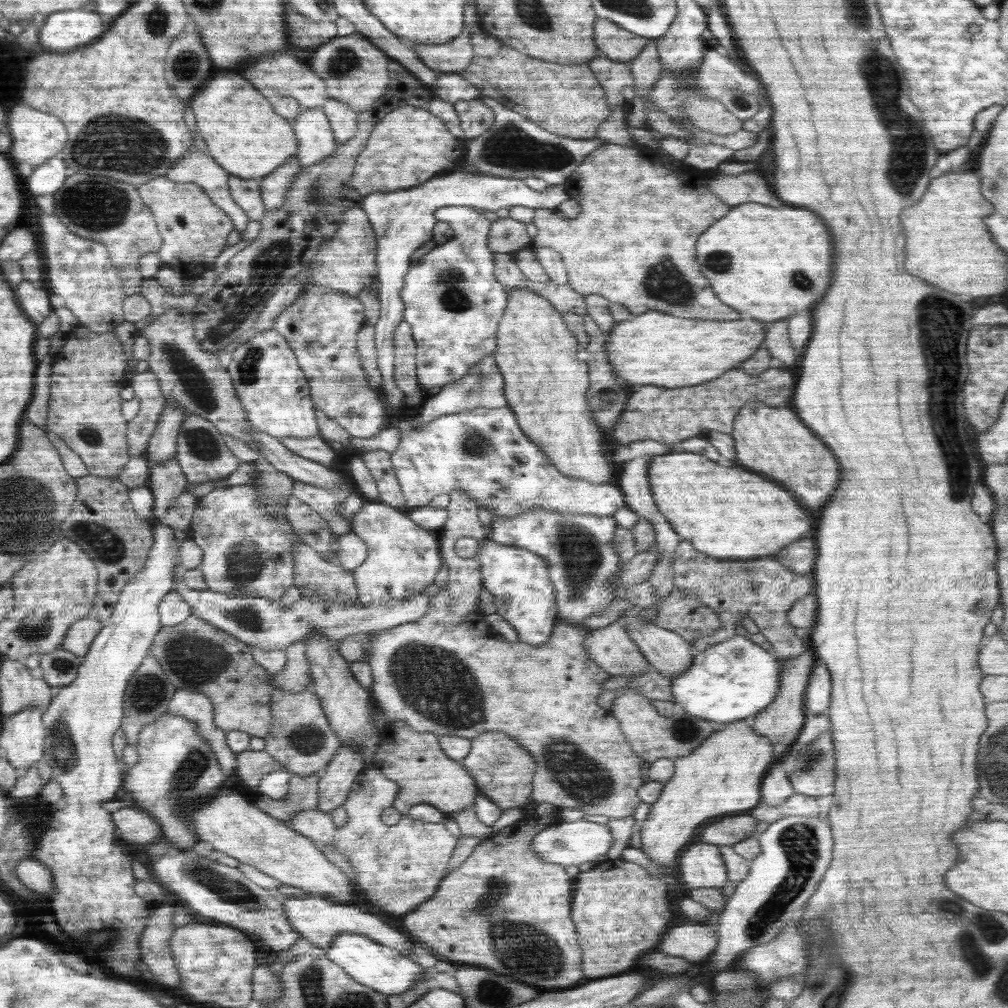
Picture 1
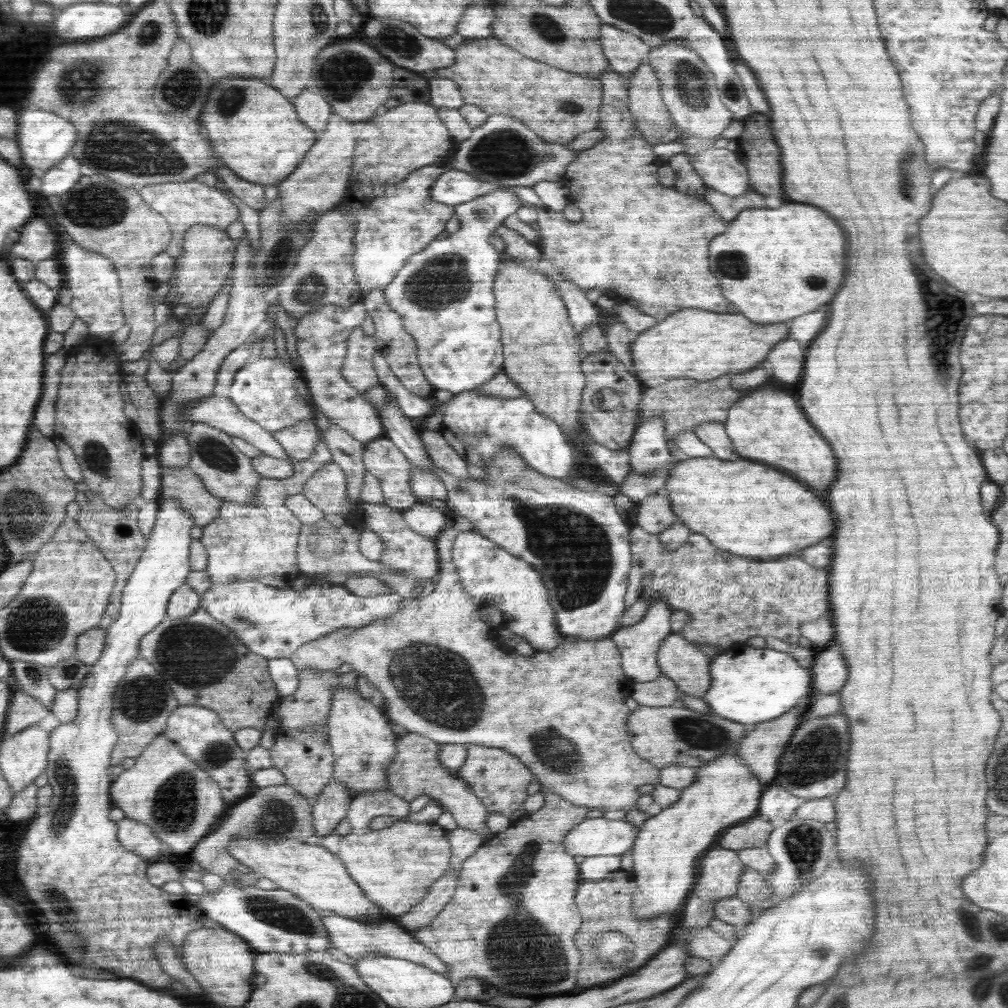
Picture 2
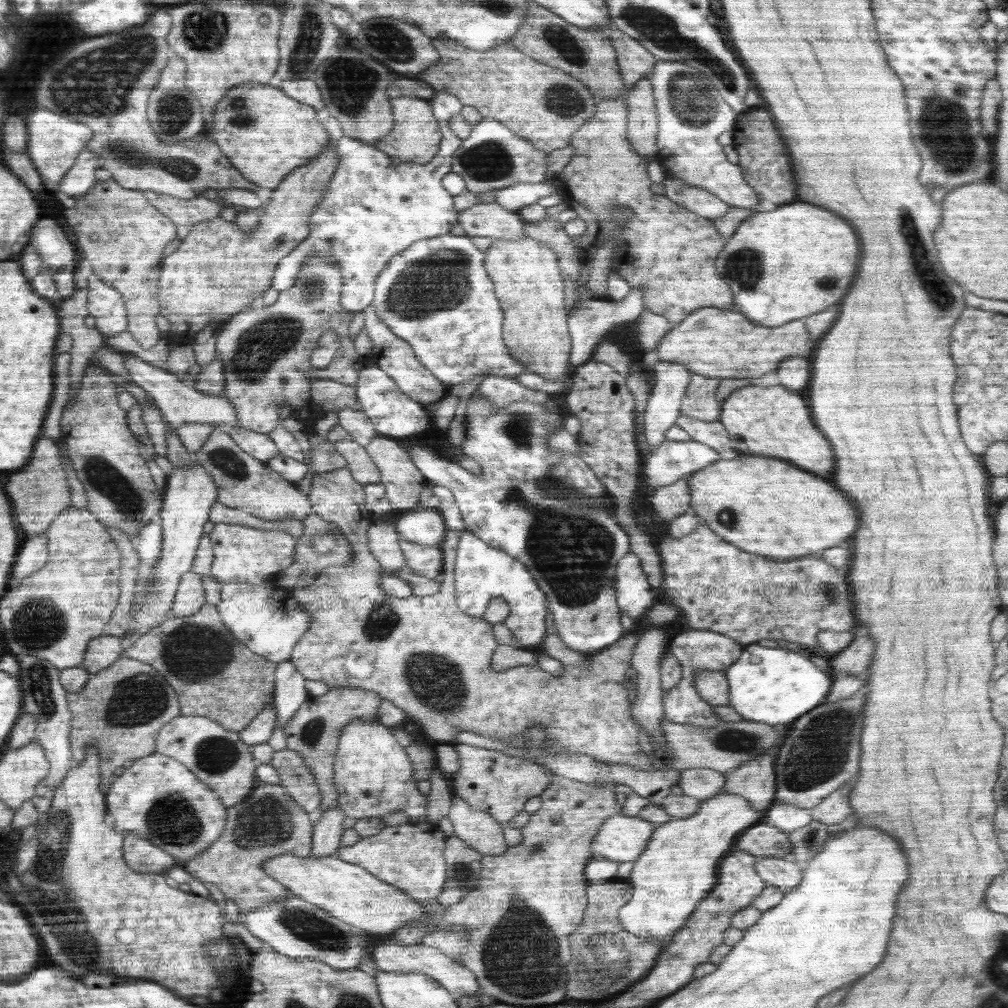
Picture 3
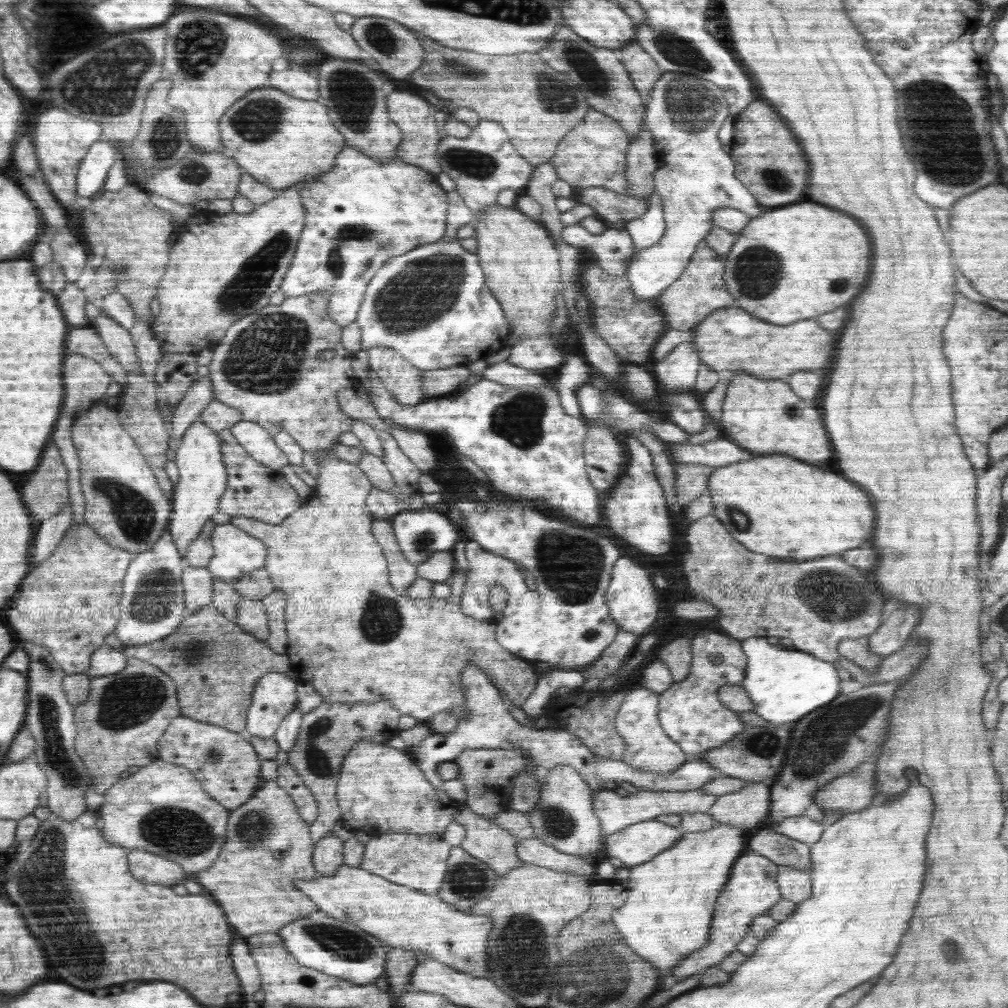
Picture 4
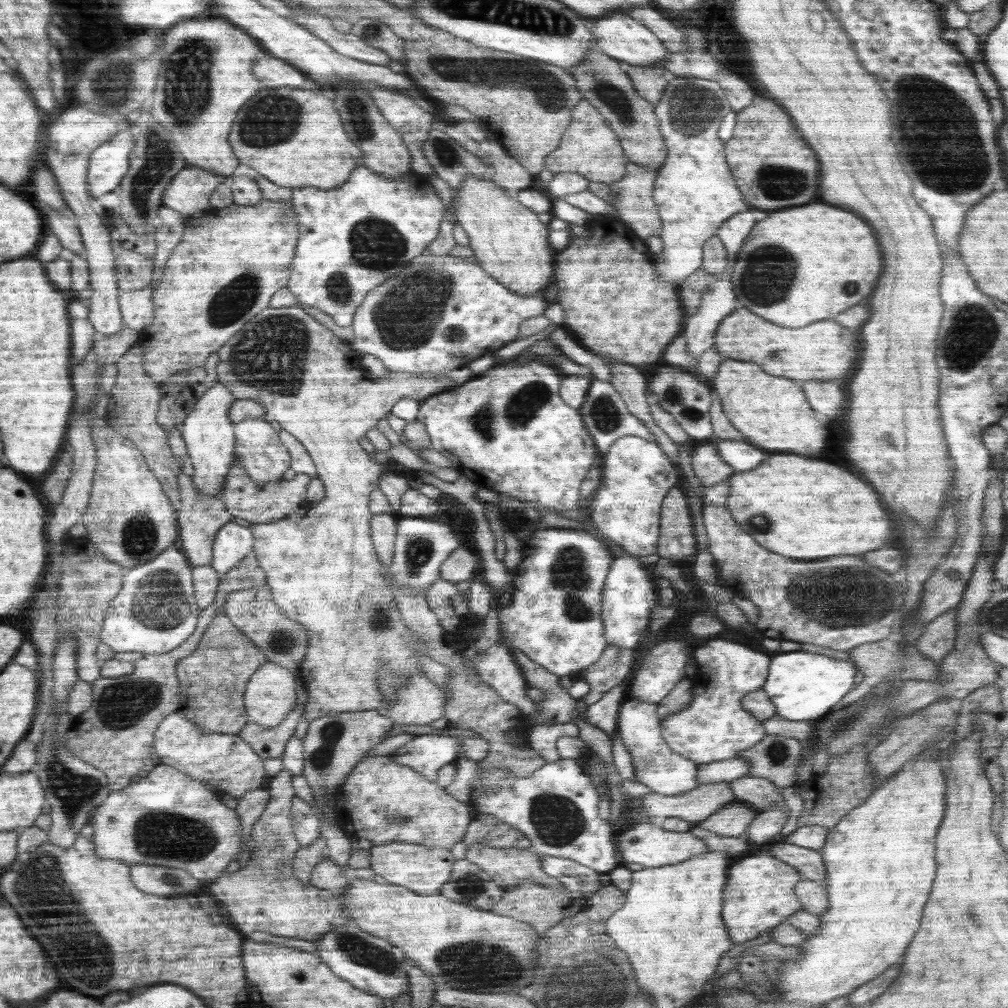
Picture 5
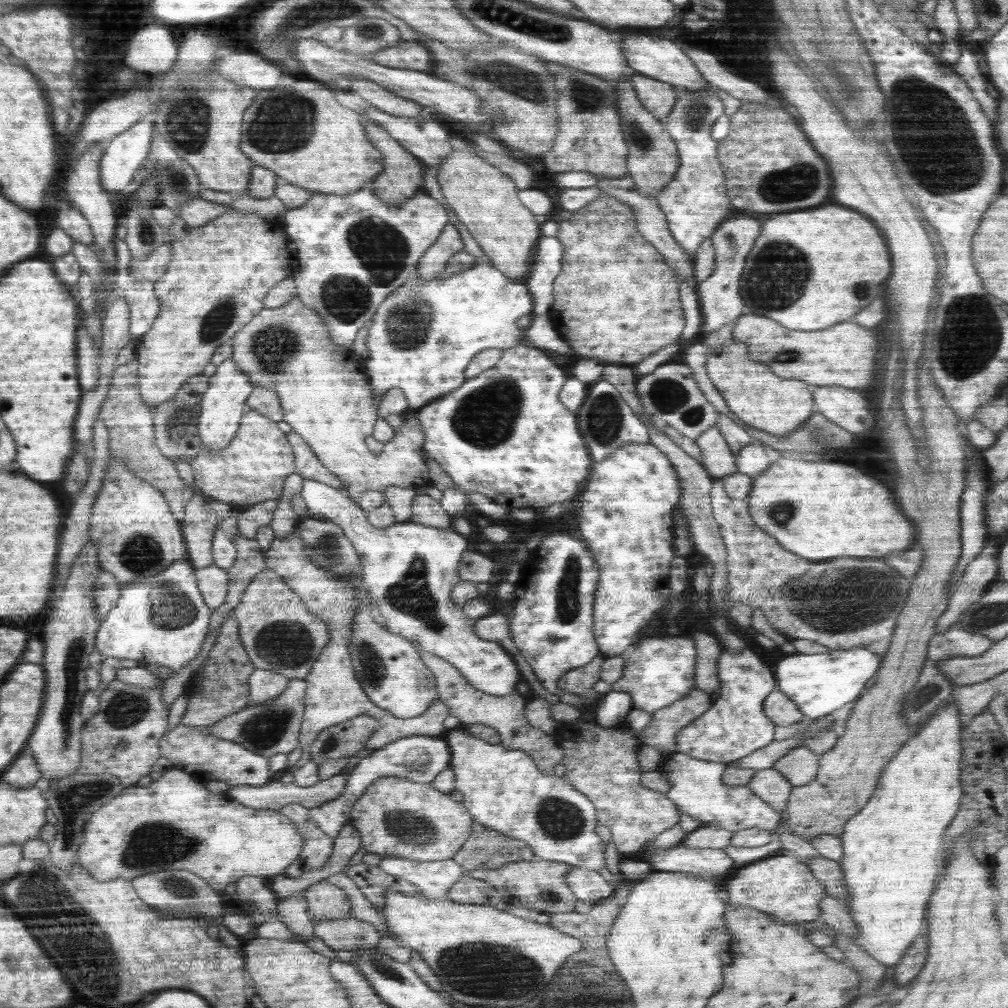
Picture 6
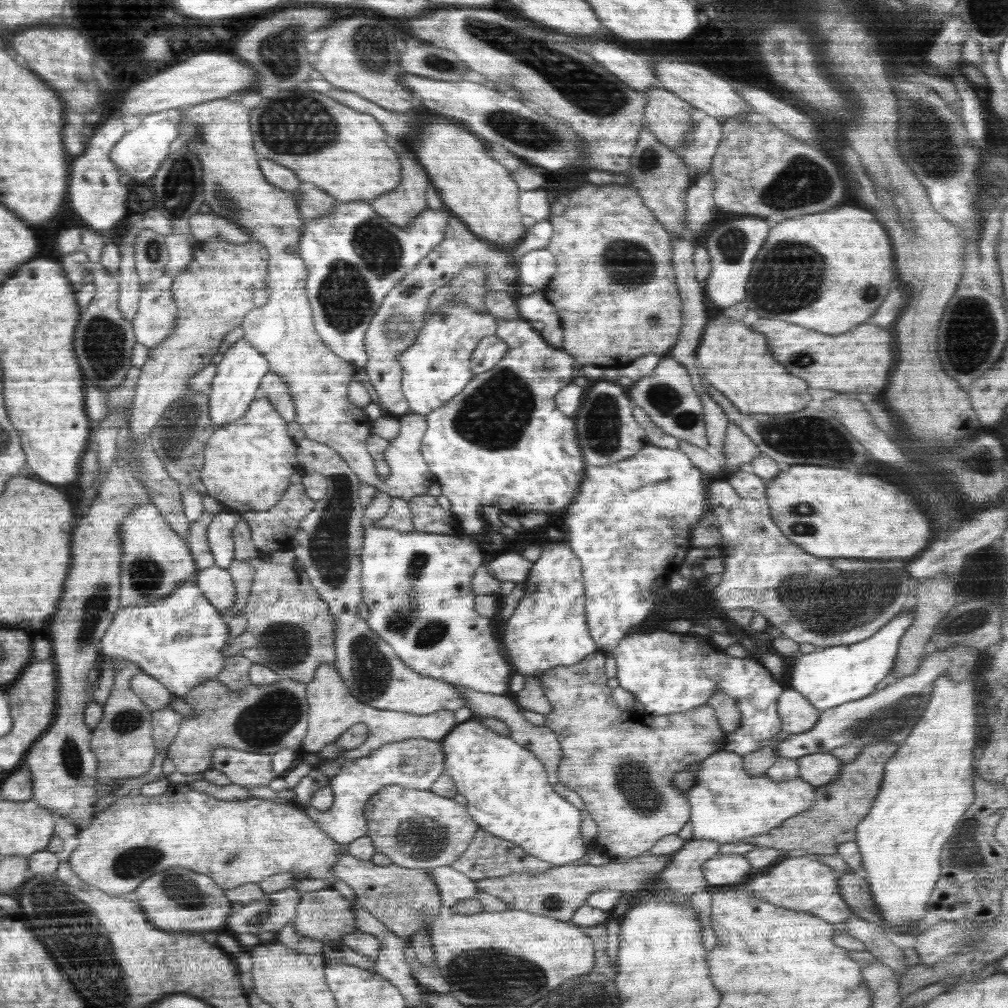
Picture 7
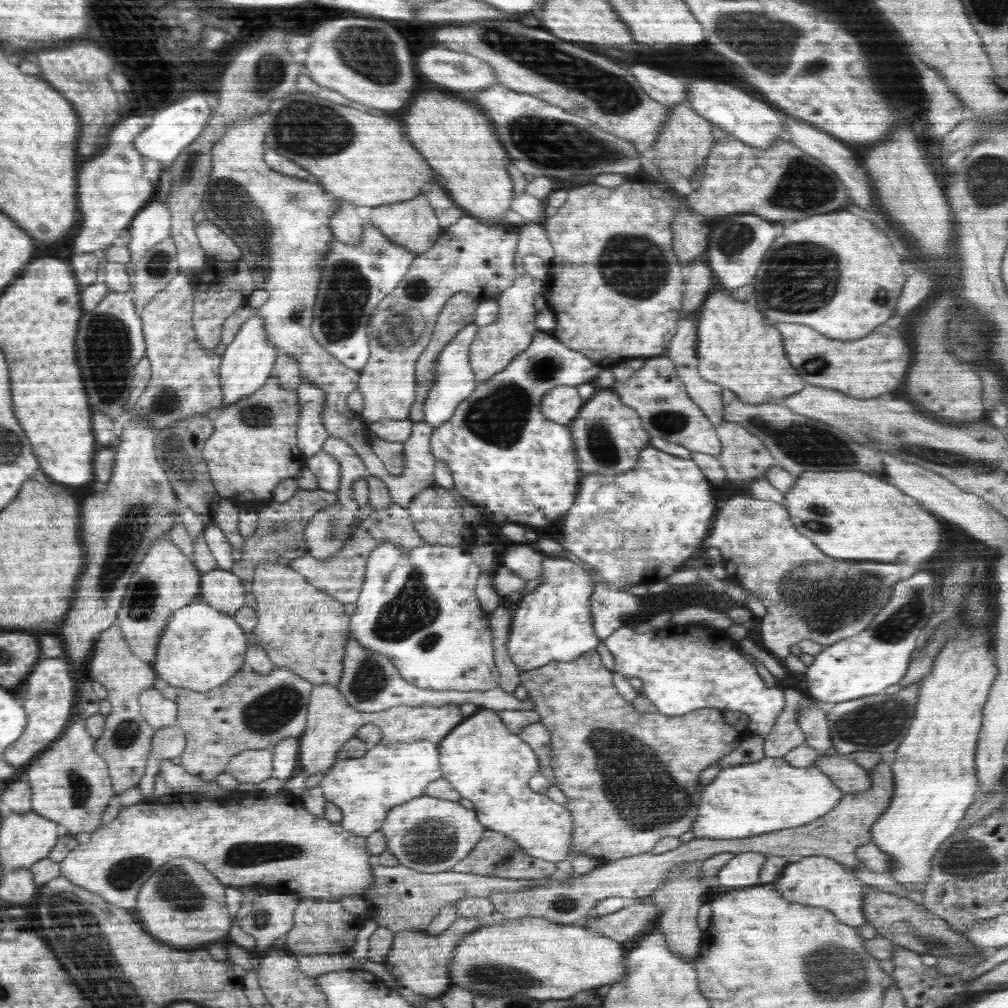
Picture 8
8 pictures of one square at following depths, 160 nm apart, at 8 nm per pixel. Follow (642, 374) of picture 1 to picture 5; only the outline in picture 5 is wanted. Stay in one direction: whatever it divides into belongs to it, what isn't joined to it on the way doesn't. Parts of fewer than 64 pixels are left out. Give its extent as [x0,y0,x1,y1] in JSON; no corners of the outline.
[713,308,860,380]

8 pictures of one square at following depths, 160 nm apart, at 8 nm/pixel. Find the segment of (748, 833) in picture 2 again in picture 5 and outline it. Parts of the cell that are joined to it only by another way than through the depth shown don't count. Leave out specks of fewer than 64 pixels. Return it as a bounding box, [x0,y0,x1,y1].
[765,842,825,884]

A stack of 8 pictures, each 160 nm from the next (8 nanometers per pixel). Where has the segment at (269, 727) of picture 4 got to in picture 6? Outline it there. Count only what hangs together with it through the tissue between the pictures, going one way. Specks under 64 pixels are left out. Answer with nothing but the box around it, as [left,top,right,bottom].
[250,669,288,703]

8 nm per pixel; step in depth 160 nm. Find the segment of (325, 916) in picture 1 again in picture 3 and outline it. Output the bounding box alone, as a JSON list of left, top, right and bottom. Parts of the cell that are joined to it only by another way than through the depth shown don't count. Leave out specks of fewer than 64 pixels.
[366,936,482,998]

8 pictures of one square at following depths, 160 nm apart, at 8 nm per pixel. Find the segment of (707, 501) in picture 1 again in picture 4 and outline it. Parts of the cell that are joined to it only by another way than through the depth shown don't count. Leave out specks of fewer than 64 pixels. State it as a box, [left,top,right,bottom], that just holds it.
[707,456,876,560]

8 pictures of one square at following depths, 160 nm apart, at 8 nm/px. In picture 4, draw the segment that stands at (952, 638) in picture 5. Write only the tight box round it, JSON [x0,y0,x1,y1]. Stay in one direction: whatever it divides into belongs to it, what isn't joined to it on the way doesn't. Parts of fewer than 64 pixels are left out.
[836,640,930,687]

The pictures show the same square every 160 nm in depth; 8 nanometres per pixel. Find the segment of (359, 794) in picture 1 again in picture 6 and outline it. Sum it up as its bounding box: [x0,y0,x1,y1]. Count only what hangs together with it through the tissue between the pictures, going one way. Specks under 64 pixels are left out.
[377,856,466,900]

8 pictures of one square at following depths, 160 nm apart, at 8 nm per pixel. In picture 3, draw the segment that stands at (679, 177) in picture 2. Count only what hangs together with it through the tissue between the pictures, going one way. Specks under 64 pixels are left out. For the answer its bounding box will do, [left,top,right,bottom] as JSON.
[664,174,729,221]

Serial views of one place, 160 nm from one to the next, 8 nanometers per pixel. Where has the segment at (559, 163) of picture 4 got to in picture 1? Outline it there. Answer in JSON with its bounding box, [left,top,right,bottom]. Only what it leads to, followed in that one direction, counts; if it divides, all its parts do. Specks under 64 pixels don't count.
[532,52,745,322]

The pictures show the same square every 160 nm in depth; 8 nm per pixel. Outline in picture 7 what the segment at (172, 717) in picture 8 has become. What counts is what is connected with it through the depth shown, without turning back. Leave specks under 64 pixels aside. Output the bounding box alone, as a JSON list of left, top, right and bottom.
[129,670,176,710]

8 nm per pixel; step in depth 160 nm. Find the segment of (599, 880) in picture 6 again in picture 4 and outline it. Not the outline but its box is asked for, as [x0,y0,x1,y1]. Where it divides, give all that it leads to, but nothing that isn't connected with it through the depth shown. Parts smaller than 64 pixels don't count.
[516,837,595,883]

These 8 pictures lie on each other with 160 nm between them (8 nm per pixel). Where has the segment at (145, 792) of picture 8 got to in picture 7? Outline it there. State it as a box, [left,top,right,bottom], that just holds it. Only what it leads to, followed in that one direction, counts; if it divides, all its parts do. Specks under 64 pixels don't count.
[150,703,184,752]

